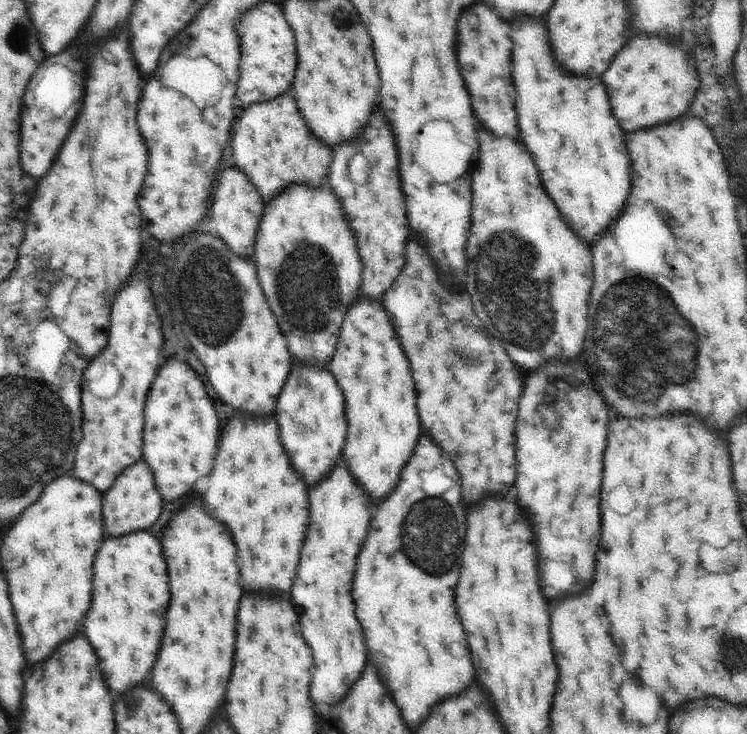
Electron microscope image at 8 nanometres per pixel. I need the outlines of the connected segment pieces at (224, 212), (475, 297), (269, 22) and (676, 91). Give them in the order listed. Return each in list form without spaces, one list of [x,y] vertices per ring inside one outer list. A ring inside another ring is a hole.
[[[230,166],[228,170],[224,170],[220,174],[220,184],[216,186],[214,196],[212,196],[210,216],[214,220],[216,232],[224,238],[224,242],[228,240],[228,246],[238,256],[253,256],[253,246],[265,203],[256,185],[252,184],[252,181],[248,180],[248,176],[242,170],[238,170],[236,166]]]
[[[484,128],[478,130],[478,140],[480,156],[472,168],[472,236],[466,242],[466,290],[472,296],[474,312],[492,336],[504,342],[506,352],[520,368],[534,370],[550,358],[572,360],[582,350],[588,326],[586,310],[592,288],[590,248],[562,220],[556,204],[542,186],[534,158],[520,140],[498,138]],[[482,260],[488,260],[490,266],[482,268]]]
[[[261,2],[242,13],[236,20],[235,31],[240,39],[240,78],[236,90],[240,105],[244,102],[250,106],[288,92],[292,88],[298,60],[294,32],[288,26],[282,8],[274,2]]]
[[[638,34],[612,60],[602,80],[608,88],[612,112],[624,132],[636,132],[654,124],[672,122],[688,112],[698,88],[698,70],[690,64],[690,54],[680,48],[680,40],[652,34]]]

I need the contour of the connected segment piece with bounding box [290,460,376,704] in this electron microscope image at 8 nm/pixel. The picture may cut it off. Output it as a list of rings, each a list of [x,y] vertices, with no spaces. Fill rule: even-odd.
[[[338,460],[336,468],[330,472],[330,476],[326,476],[324,480],[320,480],[318,484],[314,484],[310,488],[310,526],[300,550],[300,566],[298,572],[294,576],[294,584],[292,584],[292,604],[300,616],[300,626],[302,626],[302,636],[306,638],[306,642],[312,648],[312,656],[314,656],[314,678],[312,678],[312,686],[310,686],[310,696],[314,702],[340,702],[346,692],[350,690],[350,686],[360,678],[360,672],[366,666],[368,654],[366,654],[366,642],[362,636],[362,626],[356,620],[354,614],[354,598],[350,594],[352,590],[352,580],[354,580],[354,568],[356,568],[356,556],[364,544],[364,538],[368,534],[368,524],[372,520],[372,512],[374,512],[374,502],[370,500],[370,496],[364,492],[364,488],[360,488],[360,484],[354,480],[354,476],[350,474],[350,470],[346,468],[346,464],[342,460]]]

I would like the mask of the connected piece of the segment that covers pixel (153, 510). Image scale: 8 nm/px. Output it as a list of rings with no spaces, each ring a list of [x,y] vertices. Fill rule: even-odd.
[[[138,460],[136,464],[120,472],[112,486],[103,494],[103,500],[106,536],[124,536],[134,530],[150,528],[162,514],[162,496],[154,486],[154,474],[146,460]]]

